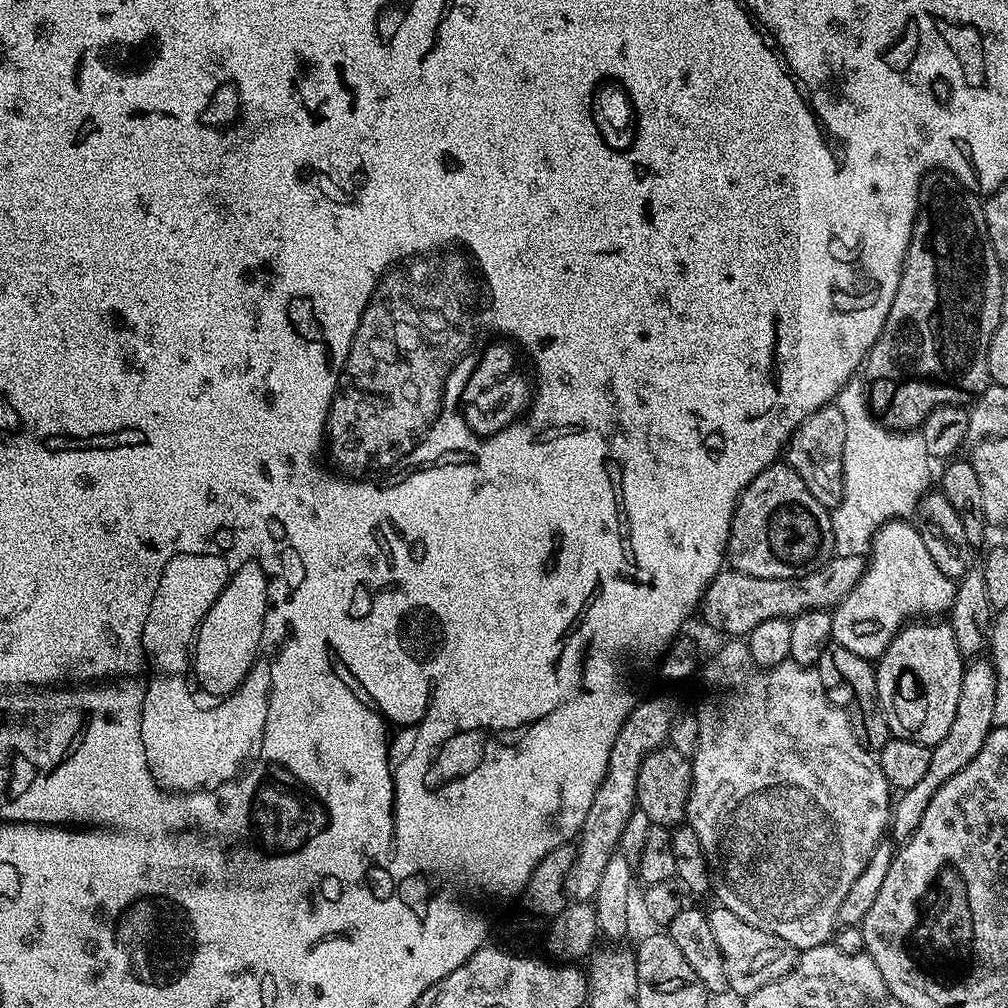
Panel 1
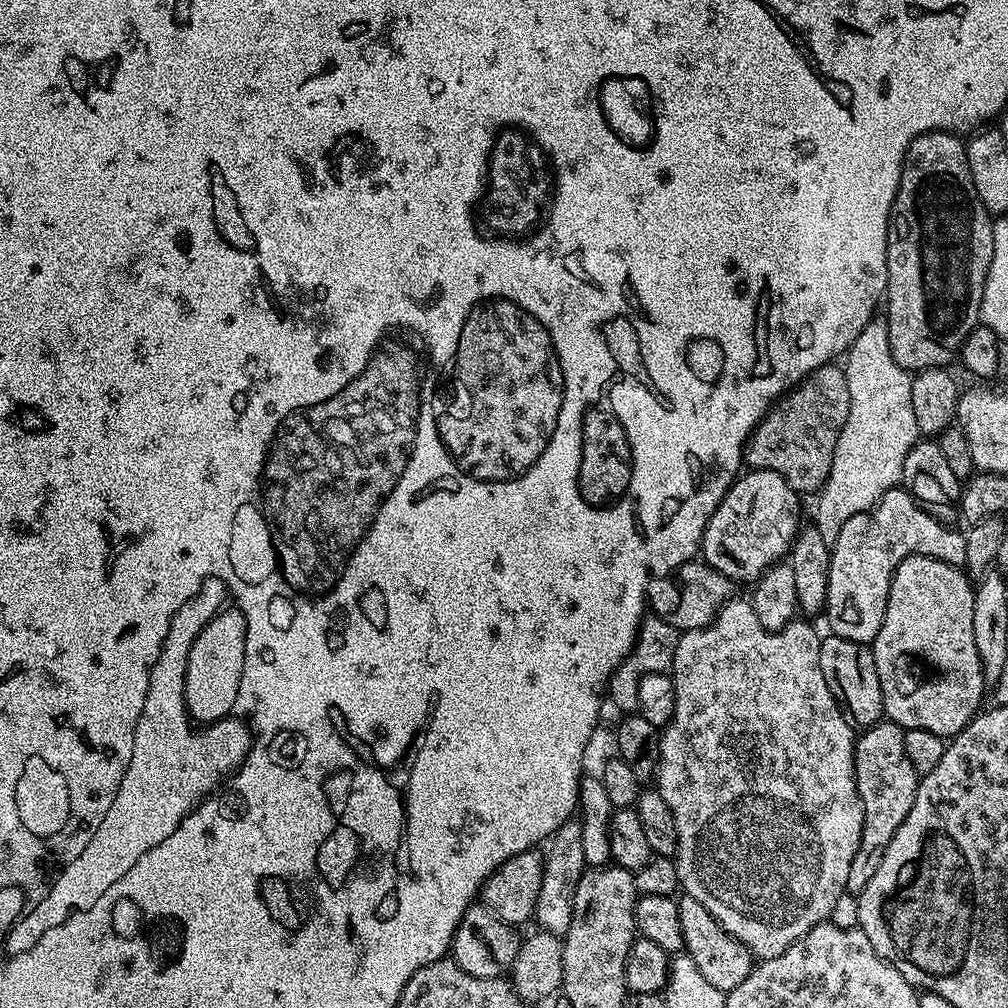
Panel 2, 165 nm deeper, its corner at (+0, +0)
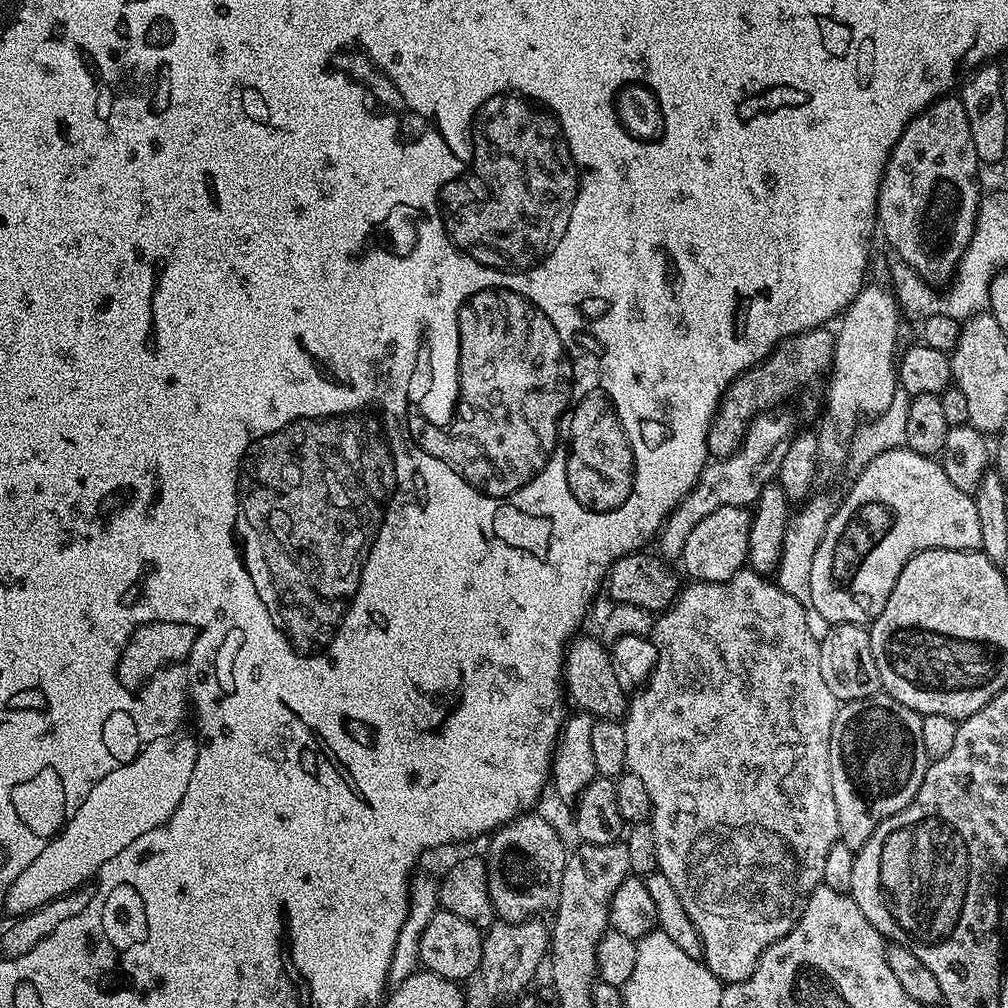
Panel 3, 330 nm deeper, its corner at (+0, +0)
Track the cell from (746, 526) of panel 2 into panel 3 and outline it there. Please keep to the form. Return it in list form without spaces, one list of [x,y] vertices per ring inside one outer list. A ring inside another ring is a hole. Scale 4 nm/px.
[[[722,506],[722,510],[714,510],[714,514],[702,518],[702,522],[690,530],[690,538],[686,538],[682,557],[682,565],[692,575],[691,579],[705,584],[717,584],[726,582],[734,573],[741,571],[748,558],[751,521],[749,509],[738,506]]]

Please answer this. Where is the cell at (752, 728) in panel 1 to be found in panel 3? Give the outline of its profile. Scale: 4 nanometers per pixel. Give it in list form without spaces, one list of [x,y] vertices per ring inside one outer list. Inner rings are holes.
[[[741,570],[734,573],[726,582],[718,582],[717,584],[705,584],[703,582],[692,582],[681,591],[672,603],[671,608],[667,612],[659,613],[654,620],[654,639],[656,641],[656,649],[658,649],[658,662],[654,666],[654,670],[650,674],[647,684],[639,689],[631,697],[628,706],[628,715],[624,717],[622,723],[626,730],[626,768],[627,771],[638,774],[638,778],[642,778],[642,783],[646,785],[646,790],[650,793],[650,802],[652,803],[652,815],[650,823],[654,830],[654,843],[658,846],[658,871],[666,874],[666,878],[670,878],[670,882],[674,885],[674,890],[678,890],[678,898],[682,898],[682,906],[686,910],[686,914],[694,926],[698,930],[701,940],[704,941],[703,963],[708,965],[708,969],[716,975],[725,985],[737,984],[746,978],[750,978],[750,974],[754,974],[757,964],[760,963],[760,955],[766,951],[769,946],[778,938],[792,929],[798,922],[798,918],[802,918],[802,910],[806,906],[808,896],[815,888],[821,887],[824,871],[826,870],[826,854],[830,854],[830,846],[837,844],[840,838],[838,830],[838,806],[834,806],[834,786],[830,786],[830,730],[834,726],[834,718],[836,717],[836,709],[838,701],[834,698],[834,694],[830,694],[830,686],[826,686],[826,682],[822,679],[822,666],[820,665],[820,640],[814,634],[810,634],[810,626],[806,618],[806,607],[796,596],[791,596],[788,592],[783,592],[776,584],[771,584],[771,579],[765,578],[751,570]]]

